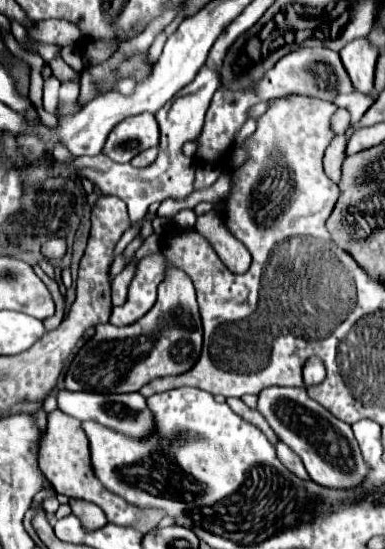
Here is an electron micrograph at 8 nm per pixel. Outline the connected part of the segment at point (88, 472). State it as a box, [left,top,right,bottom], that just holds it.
[39,409,163,533]

